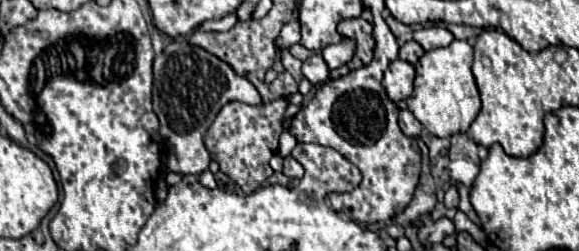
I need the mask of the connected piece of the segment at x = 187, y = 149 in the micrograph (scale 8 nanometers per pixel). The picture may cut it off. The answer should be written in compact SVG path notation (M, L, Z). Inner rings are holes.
M178 38L178 40L170 42L154 58L154 94L152 94L152 102L154 102L154 114L160 120L160 134L162 134L164 142L170 144L168 168L172 172L178 172L178 174L202 174L208 168L210 152L204 146L204 134L208 132L212 120L218 116L222 106L232 102L232 100L246 102L246 104L262 104L260 94L256 92L256 88L252 86L252 82L248 78L242 78L242 76L234 74L234 70L226 62L222 62L220 58L216 58L214 54L206 52L200 46L190 44L186 38Z

